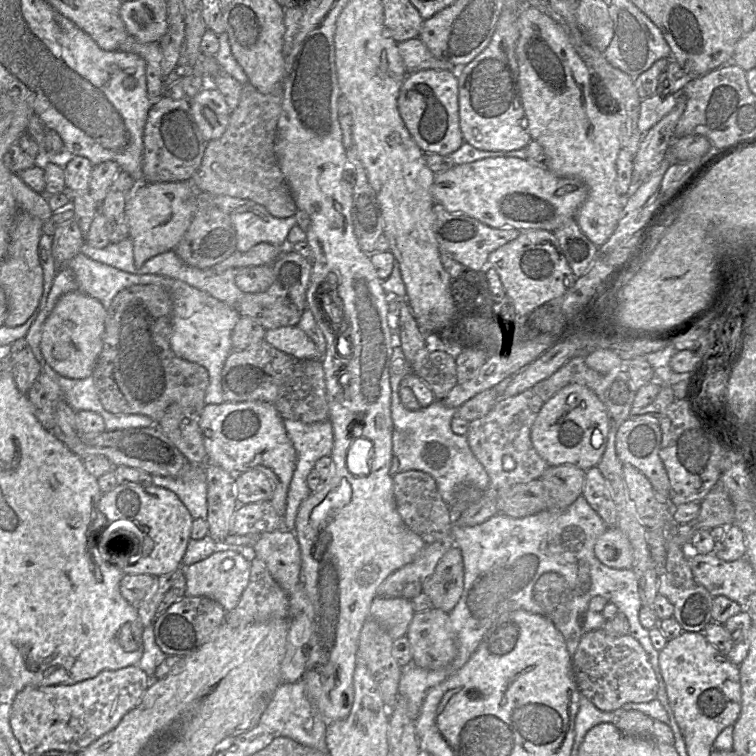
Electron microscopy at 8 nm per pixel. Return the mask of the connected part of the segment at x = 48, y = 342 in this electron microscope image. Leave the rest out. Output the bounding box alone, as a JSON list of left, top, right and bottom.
[40,290,107,378]

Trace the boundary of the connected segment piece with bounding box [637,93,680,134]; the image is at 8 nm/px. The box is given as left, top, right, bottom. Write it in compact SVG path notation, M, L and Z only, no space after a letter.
M670 93L668 95L654 94L641 100L638 118L638 129L645 134L666 114L673 110L679 101L680 93Z

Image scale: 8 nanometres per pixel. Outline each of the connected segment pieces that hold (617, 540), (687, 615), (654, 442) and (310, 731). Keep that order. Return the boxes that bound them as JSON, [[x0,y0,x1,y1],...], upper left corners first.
[[594,527,633,569],[658,572,713,632],[616,414,670,502],[259,679,328,751]]

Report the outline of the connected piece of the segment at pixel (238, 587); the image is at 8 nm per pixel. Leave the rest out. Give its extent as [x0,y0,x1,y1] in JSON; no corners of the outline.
[184,550,251,612]

